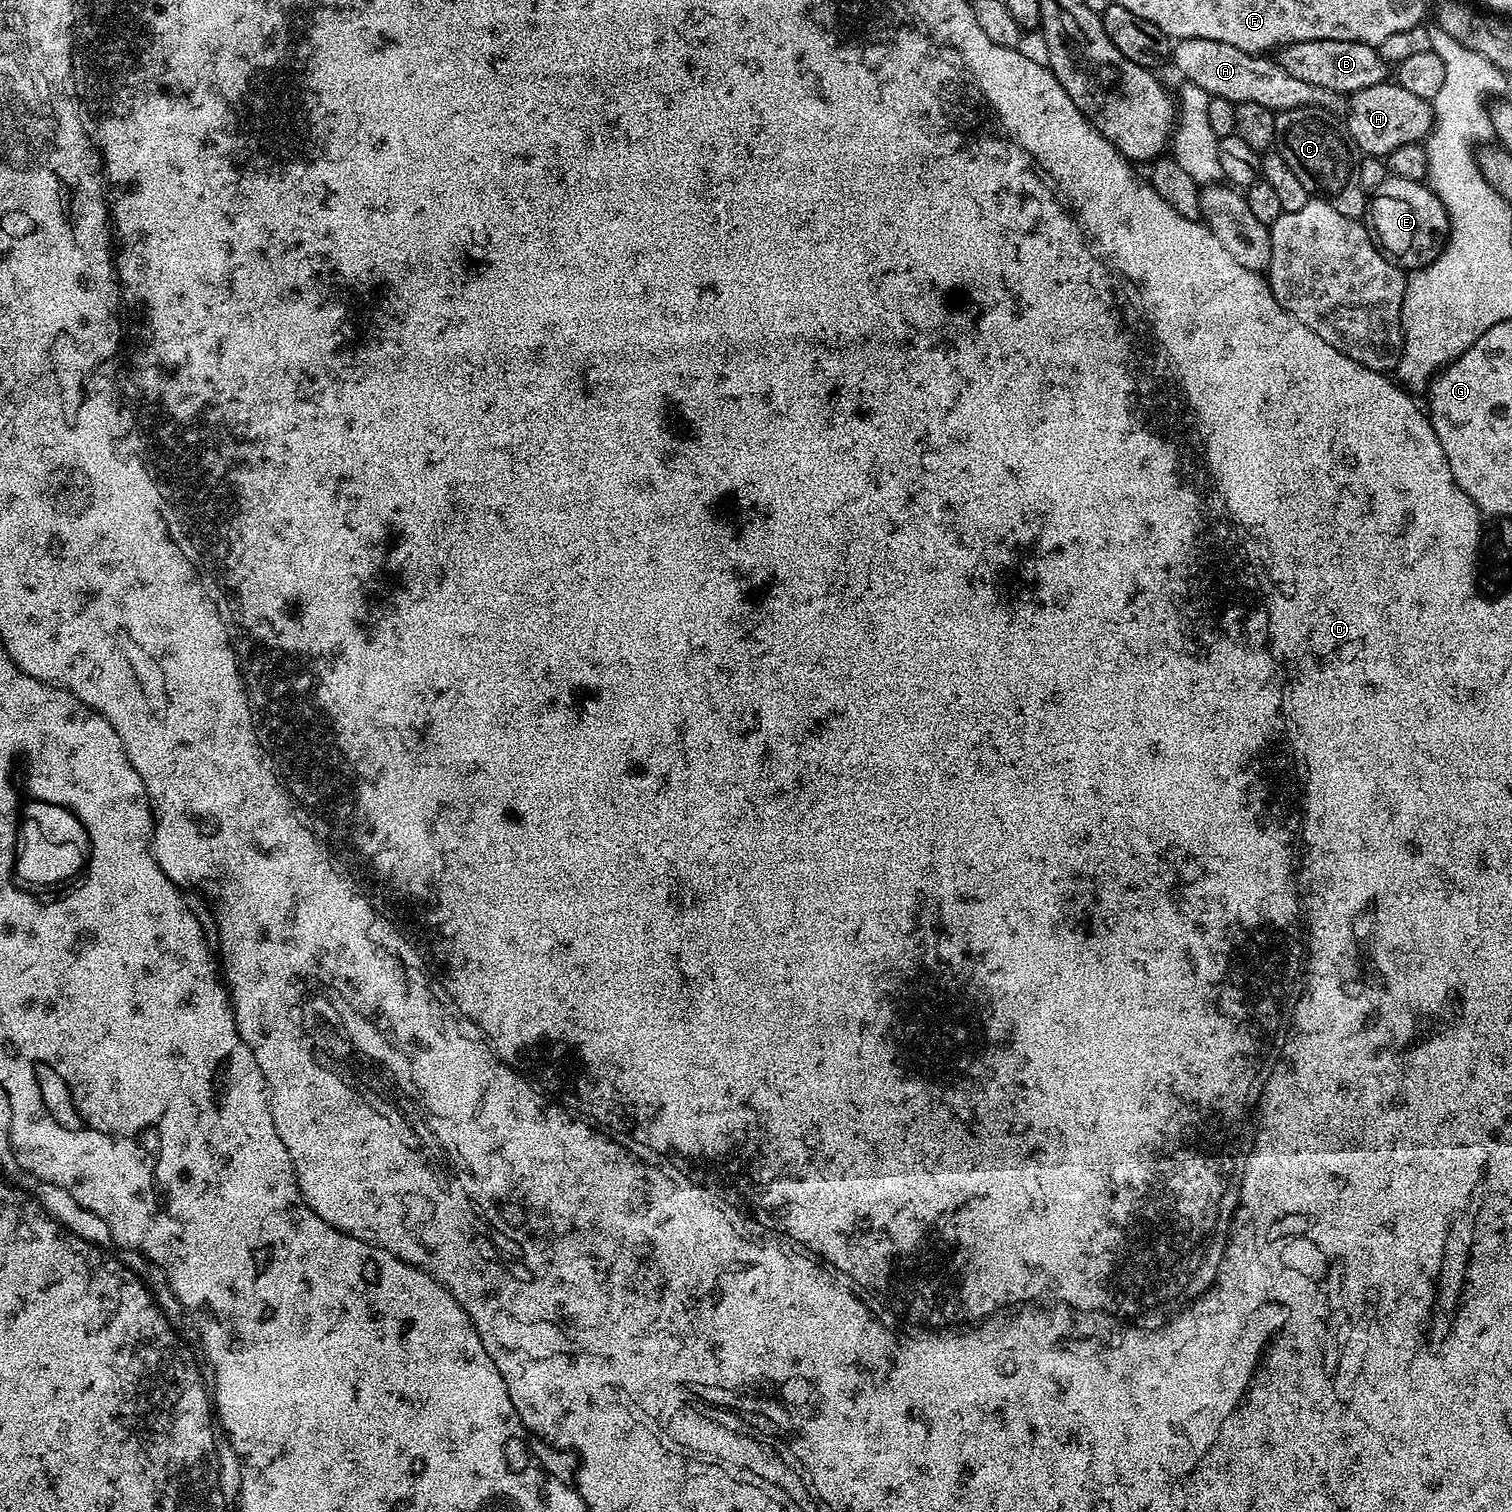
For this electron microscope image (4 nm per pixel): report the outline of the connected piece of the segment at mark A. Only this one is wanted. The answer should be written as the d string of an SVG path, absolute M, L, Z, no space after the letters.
M1210 38L1181 40L1173 47L1170 57L1183 79L1202 87L1211 97L1221 96L1235 105L1258 102L1258 106L1266 106L1275 113L1291 108L1323 108L1325 112L1333 114L1345 111L1346 100L1341 93L1302 82L1302 78L1294 78L1294 74L1286 71L1275 59L1268 59L1272 58L1243 52L1238 50L1238 46Z

